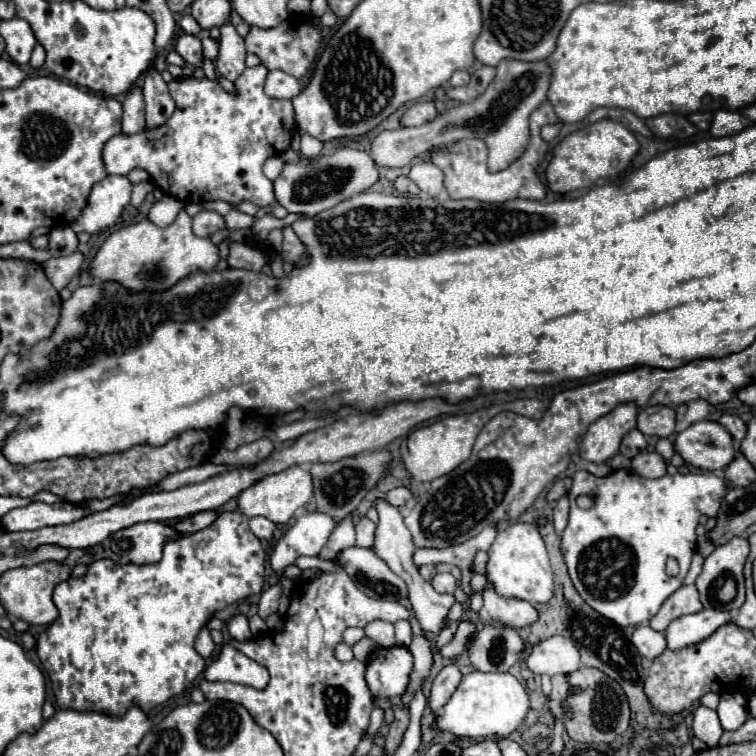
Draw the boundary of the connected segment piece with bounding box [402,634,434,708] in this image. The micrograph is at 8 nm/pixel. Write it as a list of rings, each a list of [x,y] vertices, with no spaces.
[[[424,634],[412,638],[410,652],[414,656],[414,666],[412,666],[412,672],[410,672],[410,682],[406,686],[406,694],[402,694],[404,708],[410,706],[414,694],[422,688],[422,682],[428,678],[432,662],[434,662],[432,660],[432,644],[430,644],[430,640]]]

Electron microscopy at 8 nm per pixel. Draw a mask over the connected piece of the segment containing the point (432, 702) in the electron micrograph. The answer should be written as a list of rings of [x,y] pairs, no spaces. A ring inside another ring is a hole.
[[[456,664],[446,666],[446,668],[434,678],[432,690],[430,690],[430,700],[428,700],[428,706],[432,708],[432,712],[438,712],[438,710],[448,702],[448,698],[450,698],[452,692],[456,690],[460,678],[462,678],[462,674],[460,674],[460,670],[456,668]]]

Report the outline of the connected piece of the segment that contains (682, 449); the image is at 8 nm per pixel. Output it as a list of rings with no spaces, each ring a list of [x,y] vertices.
[[[702,420],[674,436],[674,450],[686,464],[700,470],[726,468],[734,458],[732,436],[718,422]]]

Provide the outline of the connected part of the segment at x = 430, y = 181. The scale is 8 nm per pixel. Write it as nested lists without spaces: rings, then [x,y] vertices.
[[[416,162],[412,168],[410,168],[410,180],[418,184],[418,188],[422,190],[422,194],[426,196],[438,196],[442,192],[442,170],[438,166],[434,166],[432,162]]]

